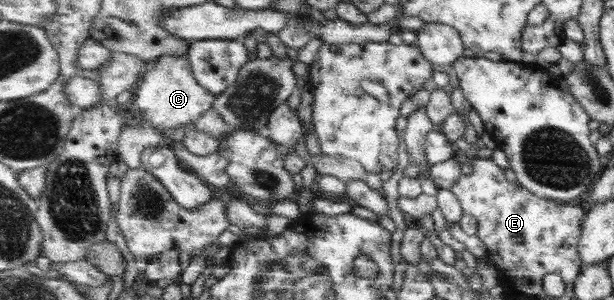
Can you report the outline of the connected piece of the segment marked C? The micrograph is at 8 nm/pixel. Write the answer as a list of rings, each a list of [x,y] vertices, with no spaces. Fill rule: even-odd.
[[[166,55],[150,62],[146,74],[140,79],[136,97],[135,103],[142,121],[156,130],[182,128],[182,126],[194,123],[200,118],[200,114],[210,110],[216,99],[216,96],[198,83],[189,58],[178,55]]]

